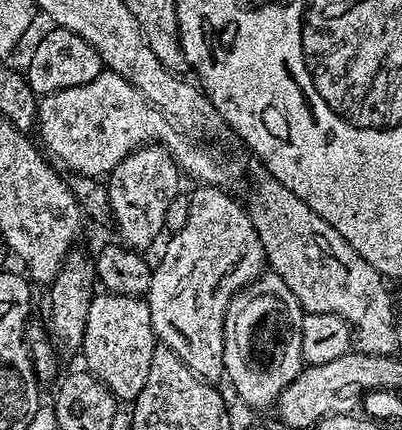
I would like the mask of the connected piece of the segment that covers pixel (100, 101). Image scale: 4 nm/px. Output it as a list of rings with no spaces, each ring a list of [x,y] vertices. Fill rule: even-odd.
[[[102,71],[98,77],[91,79],[91,83],[44,94],[37,107],[35,133],[41,136],[40,144],[47,150],[48,156],[53,159],[58,157],[70,169],[70,174],[101,179],[146,143],[164,142],[169,129],[171,130],[169,118],[164,117],[139,90],[131,87],[131,83],[123,79],[123,75]]]

